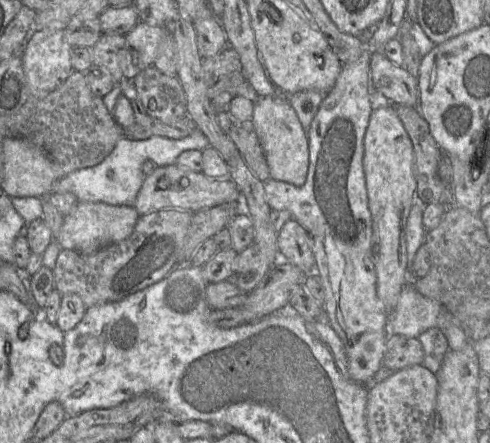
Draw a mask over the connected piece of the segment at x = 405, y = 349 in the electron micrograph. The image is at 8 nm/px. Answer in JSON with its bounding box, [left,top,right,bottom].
[382,334,424,371]

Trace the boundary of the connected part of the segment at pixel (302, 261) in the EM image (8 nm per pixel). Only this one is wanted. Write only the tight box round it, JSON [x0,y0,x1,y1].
[277,220,315,275]

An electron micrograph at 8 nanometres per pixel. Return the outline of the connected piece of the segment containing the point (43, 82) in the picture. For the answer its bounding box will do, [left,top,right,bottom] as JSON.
[21,29,74,98]

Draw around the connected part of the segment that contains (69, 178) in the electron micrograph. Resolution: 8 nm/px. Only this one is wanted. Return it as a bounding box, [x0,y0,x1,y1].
[53,128,210,206]

